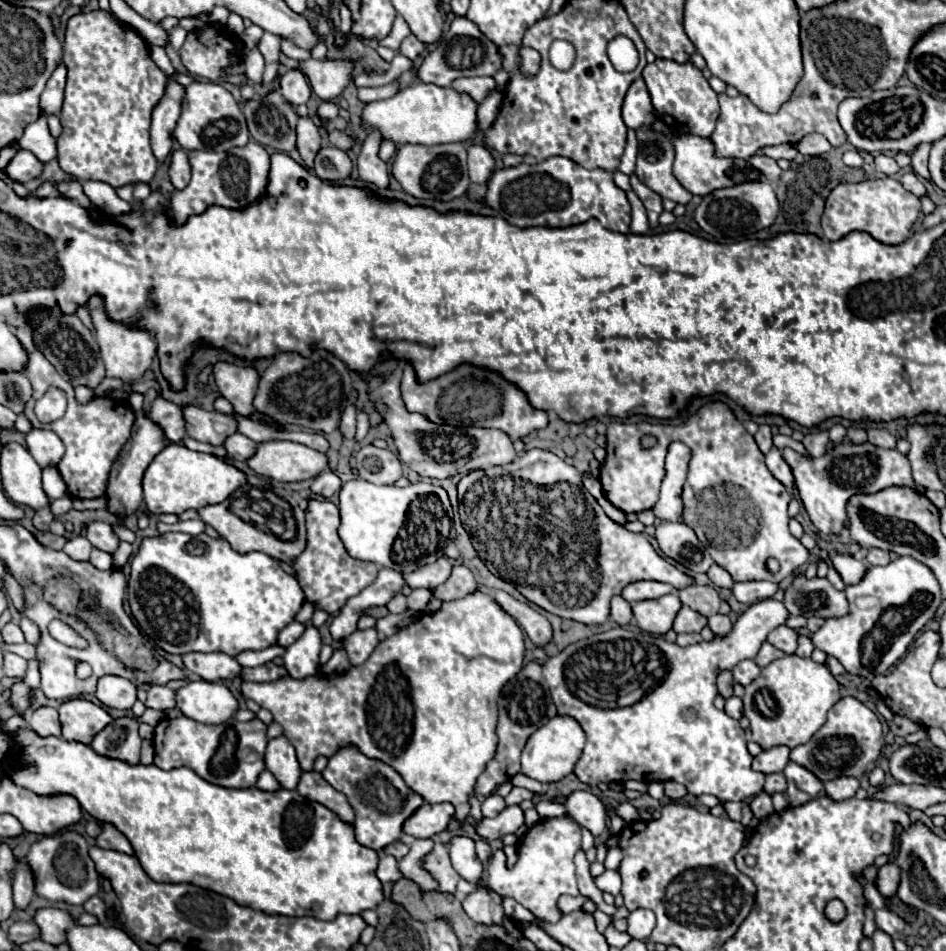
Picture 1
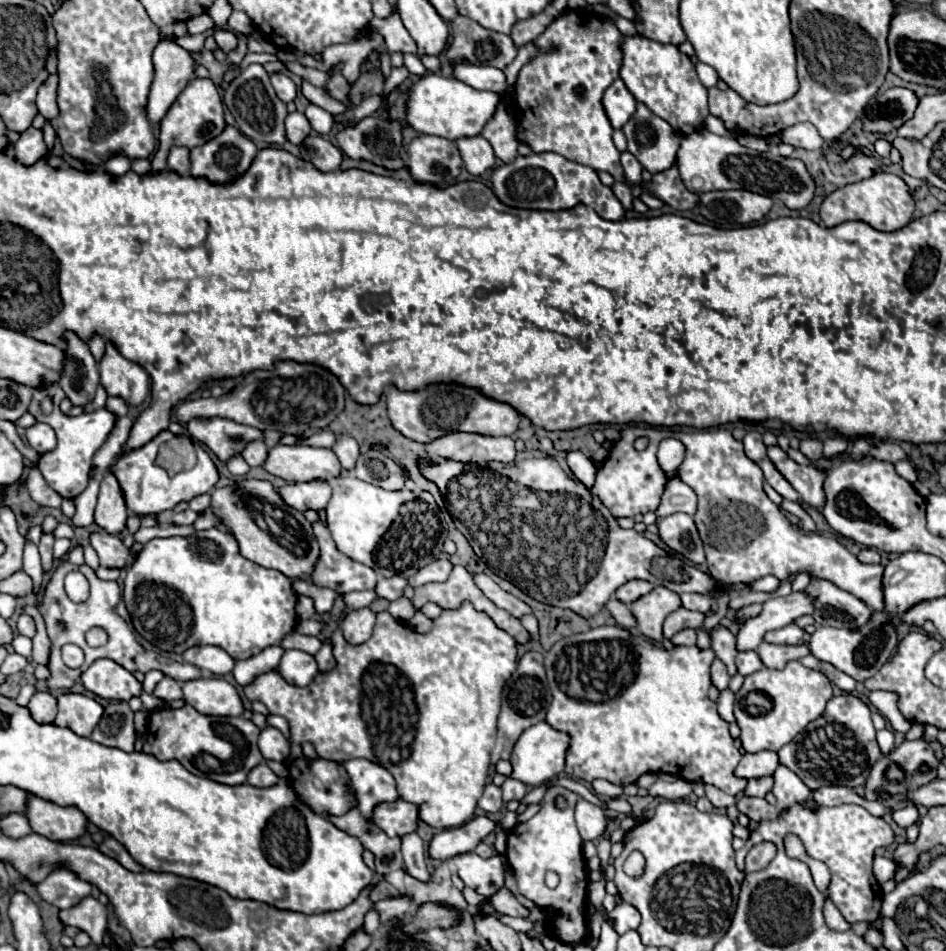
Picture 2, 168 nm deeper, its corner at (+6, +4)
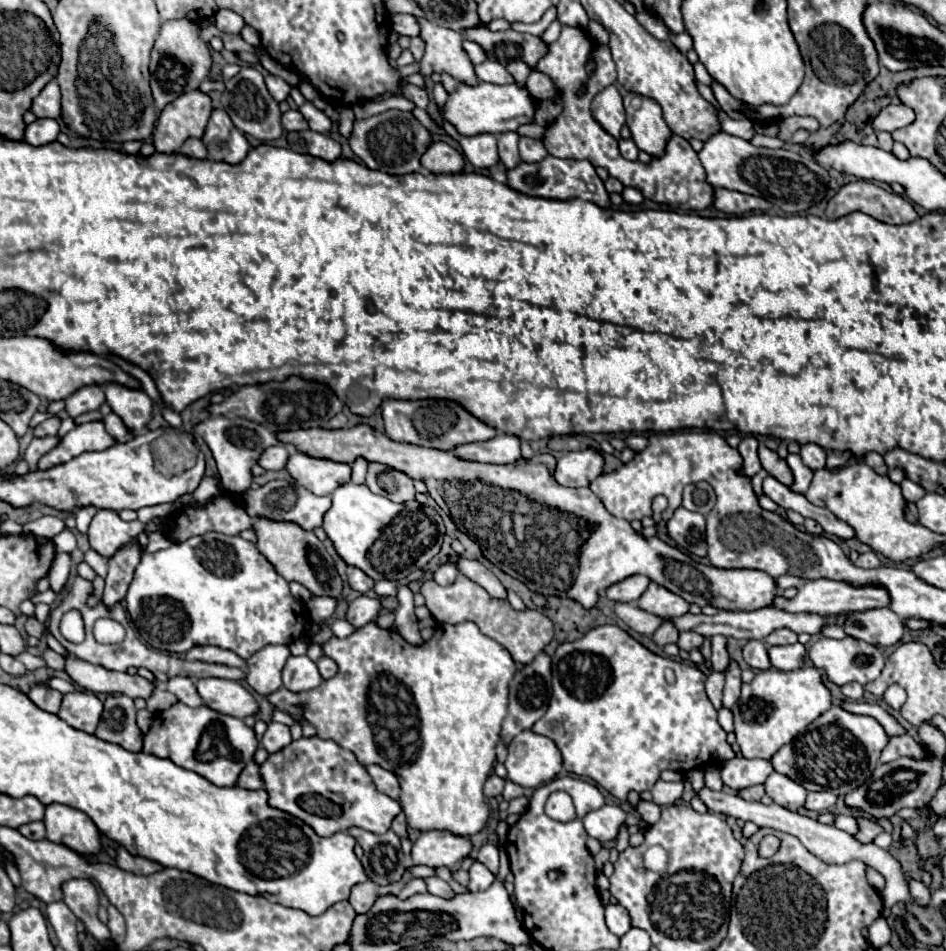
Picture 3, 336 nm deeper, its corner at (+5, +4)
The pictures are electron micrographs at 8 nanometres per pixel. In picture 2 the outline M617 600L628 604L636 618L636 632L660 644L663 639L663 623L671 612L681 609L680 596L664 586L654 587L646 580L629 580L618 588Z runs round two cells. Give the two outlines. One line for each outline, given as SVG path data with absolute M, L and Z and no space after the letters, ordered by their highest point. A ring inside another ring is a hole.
M634 579L629 580L629 582L626 582L626 584L620 586L620 588L616 590L614 596L617 598L617 600L620 600L620 602L629 604L638 600L638 598L641 598L641 596L649 594L649 592L652 592L652 589L654 588L655 587L651 584L651 582Z
M656 586L652 592L629 603L628 608L636 618L636 632L660 644L663 639L663 623L671 612L681 609L680 596L664 586Z

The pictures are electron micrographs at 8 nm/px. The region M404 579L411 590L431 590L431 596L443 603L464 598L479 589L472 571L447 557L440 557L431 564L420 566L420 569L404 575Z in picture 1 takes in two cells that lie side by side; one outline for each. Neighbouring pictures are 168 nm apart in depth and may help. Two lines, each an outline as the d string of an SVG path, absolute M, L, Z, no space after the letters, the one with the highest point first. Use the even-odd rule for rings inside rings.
M440 557L431 564L420 566L420 569L404 575L404 579L407 585L412 588L411 590L424 588L432 591L433 588L447 582L454 564L455 562L447 557Z
M455 563L450 578L447 582L433 588L431 596L444 603L464 598L467 594L476 593L476 589L479 589L479 585L474 579L472 571L460 563Z

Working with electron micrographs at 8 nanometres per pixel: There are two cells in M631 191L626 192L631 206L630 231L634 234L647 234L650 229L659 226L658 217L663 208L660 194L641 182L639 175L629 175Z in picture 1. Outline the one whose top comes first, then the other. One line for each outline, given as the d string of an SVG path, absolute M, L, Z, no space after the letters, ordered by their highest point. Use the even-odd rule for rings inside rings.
M635 173L629 175L629 181L631 191L636 193L636 197L640 198L644 209L646 209L650 229L654 229L656 226L659 226L658 217L665 210L662 205L663 198L654 190L648 188L644 182L641 182L639 175Z
M628 191L625 194L627 194L631 206L630 231L634 234L647 234L650 230L649 220L640 198L637 198L633 191Z

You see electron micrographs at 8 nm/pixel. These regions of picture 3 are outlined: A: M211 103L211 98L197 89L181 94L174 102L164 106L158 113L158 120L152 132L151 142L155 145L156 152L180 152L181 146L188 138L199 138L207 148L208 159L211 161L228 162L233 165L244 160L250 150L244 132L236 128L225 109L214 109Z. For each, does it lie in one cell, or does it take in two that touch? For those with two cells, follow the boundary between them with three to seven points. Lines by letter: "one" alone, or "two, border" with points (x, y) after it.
A: two, border (213, 108), (210, 111), (201, 138)

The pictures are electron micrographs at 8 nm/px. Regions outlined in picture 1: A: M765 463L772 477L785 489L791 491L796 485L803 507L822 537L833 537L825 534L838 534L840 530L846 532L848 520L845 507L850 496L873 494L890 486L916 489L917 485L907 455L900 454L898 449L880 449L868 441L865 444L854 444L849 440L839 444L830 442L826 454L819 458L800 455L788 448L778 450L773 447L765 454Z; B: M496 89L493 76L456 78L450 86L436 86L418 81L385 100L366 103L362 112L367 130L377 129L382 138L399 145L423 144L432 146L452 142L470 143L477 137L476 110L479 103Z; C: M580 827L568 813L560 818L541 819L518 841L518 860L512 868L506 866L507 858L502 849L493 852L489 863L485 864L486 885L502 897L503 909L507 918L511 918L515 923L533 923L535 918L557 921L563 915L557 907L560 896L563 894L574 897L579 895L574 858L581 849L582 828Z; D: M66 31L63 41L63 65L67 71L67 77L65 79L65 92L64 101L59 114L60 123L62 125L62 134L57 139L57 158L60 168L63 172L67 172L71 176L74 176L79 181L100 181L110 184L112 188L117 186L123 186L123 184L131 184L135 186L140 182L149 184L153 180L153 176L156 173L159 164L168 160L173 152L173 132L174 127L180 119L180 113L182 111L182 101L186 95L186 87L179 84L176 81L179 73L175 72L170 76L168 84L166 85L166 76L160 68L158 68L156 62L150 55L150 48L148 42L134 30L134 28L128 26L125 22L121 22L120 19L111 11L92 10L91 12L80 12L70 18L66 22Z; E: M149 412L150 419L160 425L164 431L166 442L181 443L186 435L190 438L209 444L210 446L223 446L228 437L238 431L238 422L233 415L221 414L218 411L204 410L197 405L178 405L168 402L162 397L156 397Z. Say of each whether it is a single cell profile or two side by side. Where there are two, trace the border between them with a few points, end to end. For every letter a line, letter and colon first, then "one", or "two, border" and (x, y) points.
A: two, border (781, 450), (781, 457), (791, 470), (795, 483)
B: two, border (450, 86), (458, 91), (468, 93), (478, 103)
C: two, border (502, 897), (505, 895), (513, 897), (537, 917)
D: two, border (167, 85), (151, 109), (148, 132), (152, 153), (159, 163)
E: two, border (185, 405), (182, 408), (182, 414), (187, 434)

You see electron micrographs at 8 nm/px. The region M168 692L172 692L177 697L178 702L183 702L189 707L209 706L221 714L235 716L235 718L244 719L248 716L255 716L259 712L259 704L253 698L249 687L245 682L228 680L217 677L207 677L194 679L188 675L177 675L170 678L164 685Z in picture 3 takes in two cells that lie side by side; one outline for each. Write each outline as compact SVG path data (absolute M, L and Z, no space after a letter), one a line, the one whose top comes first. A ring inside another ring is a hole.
M177 675L170 678L164 686L168 692L172 692L177 697L178 702L183 702L189 707L204 706L204 700L196 690L196 679L193 677Z
M217 677L200 678L196 679L196 690L204 705L221 714L244 719L259 712L259 704L245 682Z

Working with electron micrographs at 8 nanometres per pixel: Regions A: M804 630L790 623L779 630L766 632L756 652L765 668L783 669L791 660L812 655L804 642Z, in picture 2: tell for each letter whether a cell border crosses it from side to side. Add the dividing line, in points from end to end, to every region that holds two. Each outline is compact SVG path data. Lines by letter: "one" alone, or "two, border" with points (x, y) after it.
A: two, border (763, 641), (776, 644), (802, 643)

